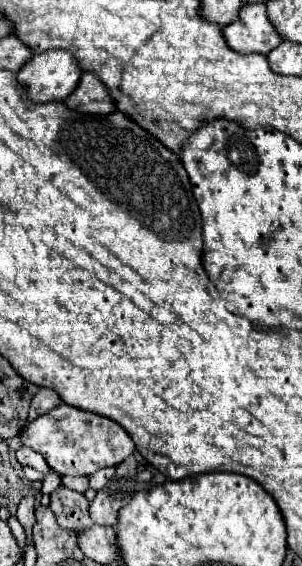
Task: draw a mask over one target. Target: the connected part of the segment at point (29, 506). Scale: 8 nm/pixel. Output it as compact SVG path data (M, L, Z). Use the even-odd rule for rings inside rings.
M25 496L25 498L19 502L19 508L17 508L17 520L19 520L21 526L25 528L25 534L27 534L29 540L31 540L31 528L33 528L33 524L35 524L35 514L33 514L33 510L35 510L35 500L33 500L33 496Z

